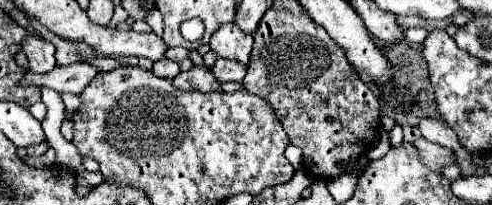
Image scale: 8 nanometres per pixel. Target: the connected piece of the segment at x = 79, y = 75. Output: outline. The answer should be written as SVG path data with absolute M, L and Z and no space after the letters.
M72 63L68 67L56 65L48 73L32 73L26 71L22 77L22 83L34 85L34 87L50 87L58 93L82 93L84 87L96 77L96 69L88 63Z

